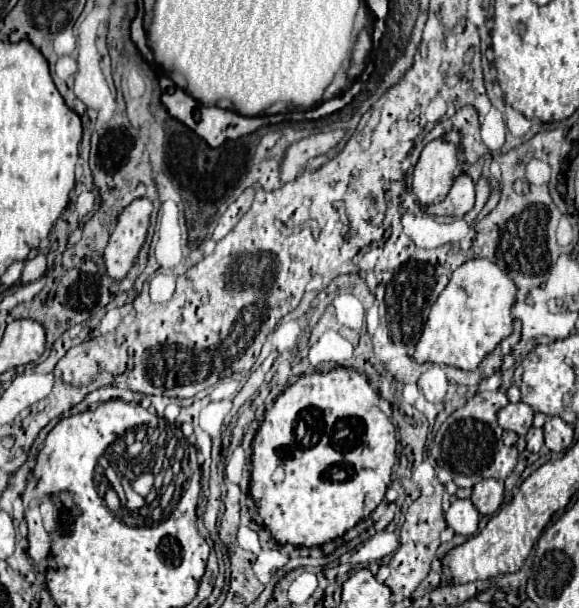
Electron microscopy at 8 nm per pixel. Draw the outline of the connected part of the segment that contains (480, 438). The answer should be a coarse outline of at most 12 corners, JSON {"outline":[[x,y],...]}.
{"outline":[[480,391],[430,453],[458,487],[504,481],[518,453],[498,437],[506,391]]}

